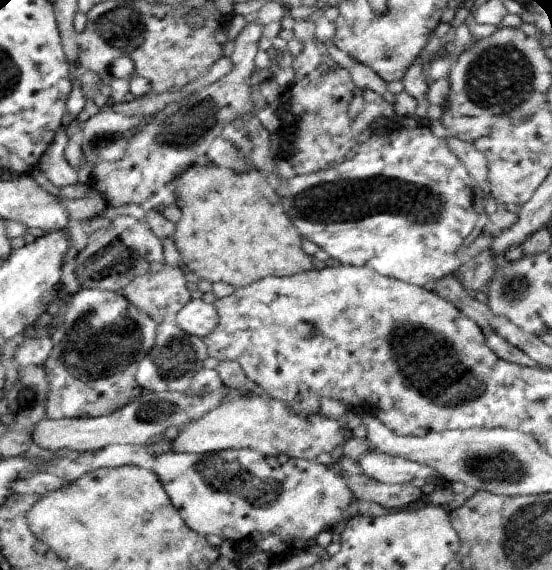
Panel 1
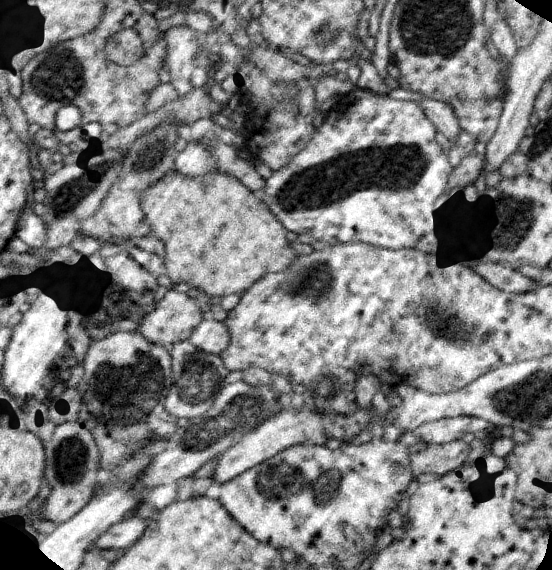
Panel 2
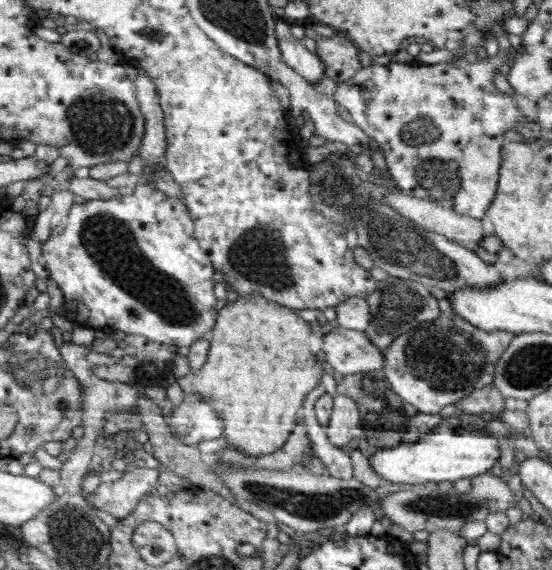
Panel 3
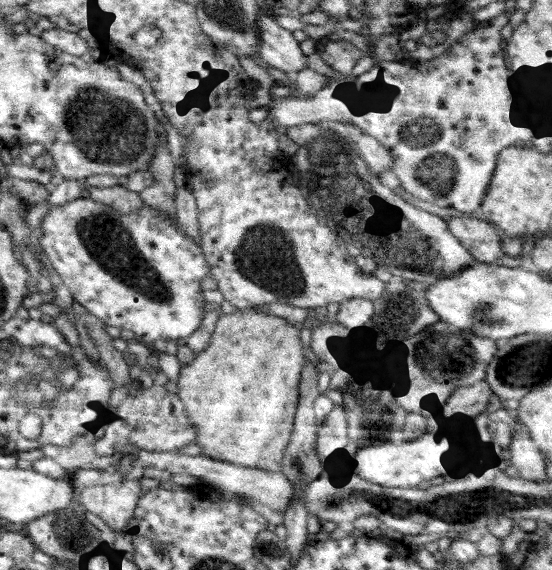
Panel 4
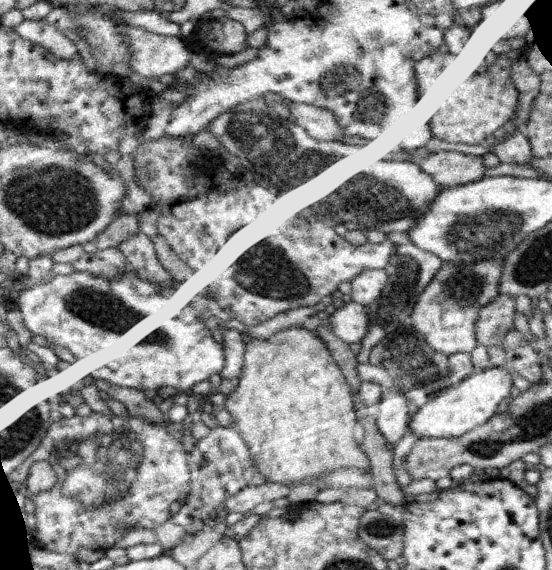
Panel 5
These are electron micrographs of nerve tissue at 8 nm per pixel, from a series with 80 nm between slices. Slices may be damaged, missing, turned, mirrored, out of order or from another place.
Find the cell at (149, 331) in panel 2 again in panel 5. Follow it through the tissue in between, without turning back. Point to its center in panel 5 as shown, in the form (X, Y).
(351, 323)

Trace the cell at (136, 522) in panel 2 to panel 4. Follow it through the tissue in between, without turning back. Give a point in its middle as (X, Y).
(550, 254)

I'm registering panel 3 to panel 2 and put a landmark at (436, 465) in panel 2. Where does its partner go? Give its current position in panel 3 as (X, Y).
(344, 54)

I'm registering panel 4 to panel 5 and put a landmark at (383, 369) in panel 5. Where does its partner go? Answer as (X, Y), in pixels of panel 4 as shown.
(337, 394)

